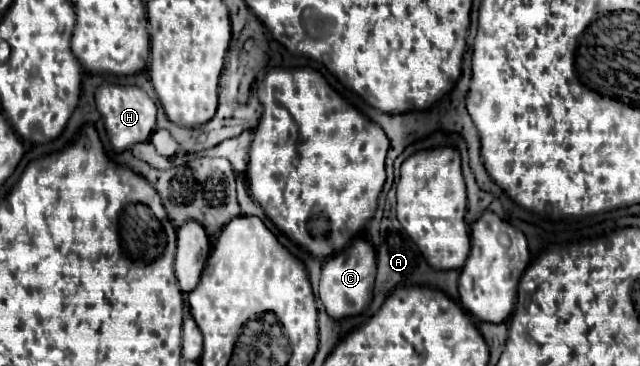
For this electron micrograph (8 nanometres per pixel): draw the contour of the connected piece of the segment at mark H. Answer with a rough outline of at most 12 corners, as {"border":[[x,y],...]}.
{"border":[[100,85],[96,107],[116,153],[146,141],[154,101],[134,85]]}

